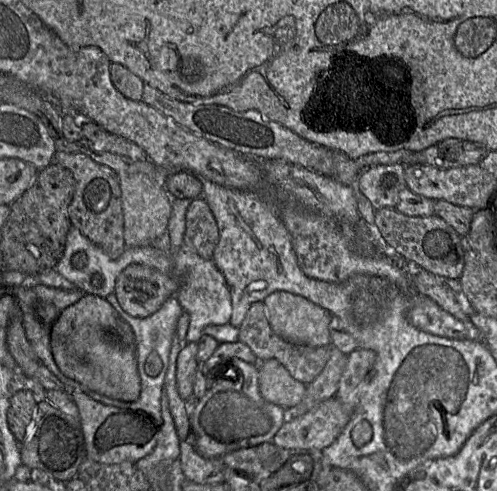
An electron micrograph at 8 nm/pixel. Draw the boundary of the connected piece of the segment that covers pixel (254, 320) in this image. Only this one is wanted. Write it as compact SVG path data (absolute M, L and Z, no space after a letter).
M263 301L255 302L249 308L241 326L239 326L238 338L249 346L259 361L277 359L295 379L306 385L312 382L323 370L332 353L331 343L323 346L309 346L286 340L276 334L267 320Z

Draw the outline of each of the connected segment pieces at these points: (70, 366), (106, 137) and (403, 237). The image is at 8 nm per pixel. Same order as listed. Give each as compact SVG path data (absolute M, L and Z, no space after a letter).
M87 293L64 309L51 330L51 350L60 371L88 389L109 398L132 401L141 391L136 345L117 342L110 332L120 318L106 298Z
M82 120L81 131L83 139L88 141L97 151L110 152L132 160L143 161L147 159L146 153L138 145L121 136L107 132L93 121Z
M381 208L374 212L375 225L388 245L406 260L413 261L428 272L447 279L459 279L464 267L462 236L442 218L408 216L395 208Z

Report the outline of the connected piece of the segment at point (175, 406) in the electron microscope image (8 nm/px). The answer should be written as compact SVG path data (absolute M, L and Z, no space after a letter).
M175 332L172 338L169 365L164 387L167 391L170 411L173 416L175 430L180 442L186 441L191 430L190 404L188 401L181 398L177 386L177 358L181 349L183 348L180 348L180 340Z

